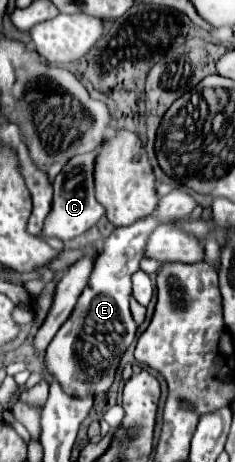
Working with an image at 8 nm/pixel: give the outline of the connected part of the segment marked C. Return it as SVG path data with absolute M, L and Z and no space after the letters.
M95 152L79 154L67 162L67 166L61 170L61 174L57 174L57 178L53 182L53 188L55 188L53 206L51 206L51 212L45 218L45 226L43 226L41 234L37 234L37 238L41 238L41 240L59 238L61 242L71 240L71 238L87 232L91 226L95 226L99 222L99 218L105 214L101 204L95 200L93 162L95 162Z

